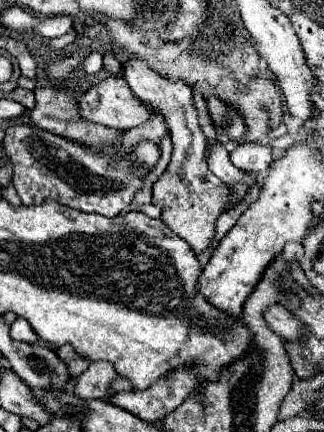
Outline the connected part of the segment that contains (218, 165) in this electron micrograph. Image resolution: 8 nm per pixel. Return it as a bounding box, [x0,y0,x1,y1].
[207,142,255,186]

